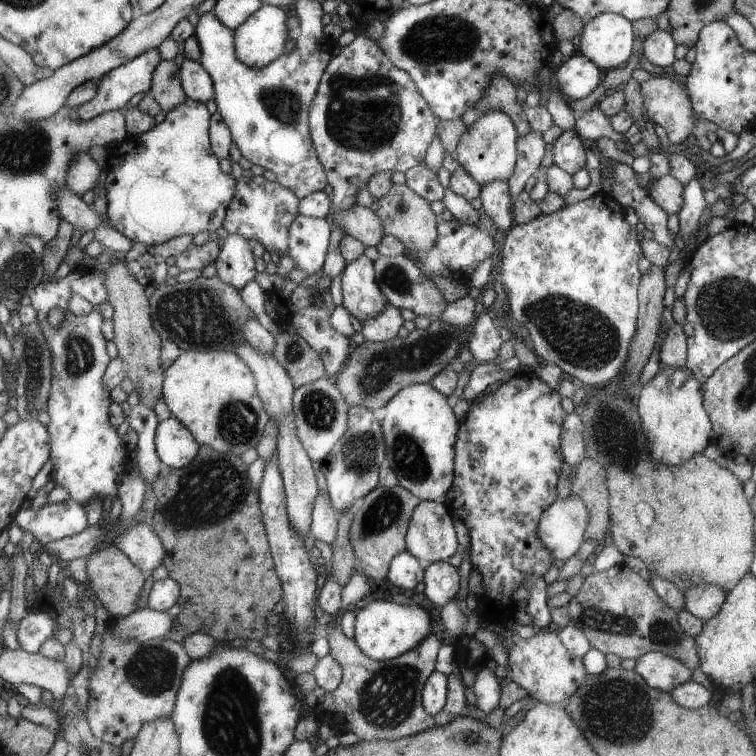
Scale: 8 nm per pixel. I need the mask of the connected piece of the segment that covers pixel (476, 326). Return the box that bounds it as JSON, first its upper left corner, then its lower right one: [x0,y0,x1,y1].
[466,310,501,363]

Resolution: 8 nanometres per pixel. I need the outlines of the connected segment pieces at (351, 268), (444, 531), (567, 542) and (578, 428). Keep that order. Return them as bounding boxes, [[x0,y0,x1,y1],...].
[[341,255,387,322],[405,502,457,565],[537,495,587,562],[559,411,585,468]]

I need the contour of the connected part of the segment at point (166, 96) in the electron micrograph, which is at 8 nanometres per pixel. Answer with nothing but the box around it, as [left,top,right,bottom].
[148,60,186,112]

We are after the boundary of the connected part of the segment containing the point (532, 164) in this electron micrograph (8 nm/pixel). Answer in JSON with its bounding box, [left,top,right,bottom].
[507,131,545,198]

